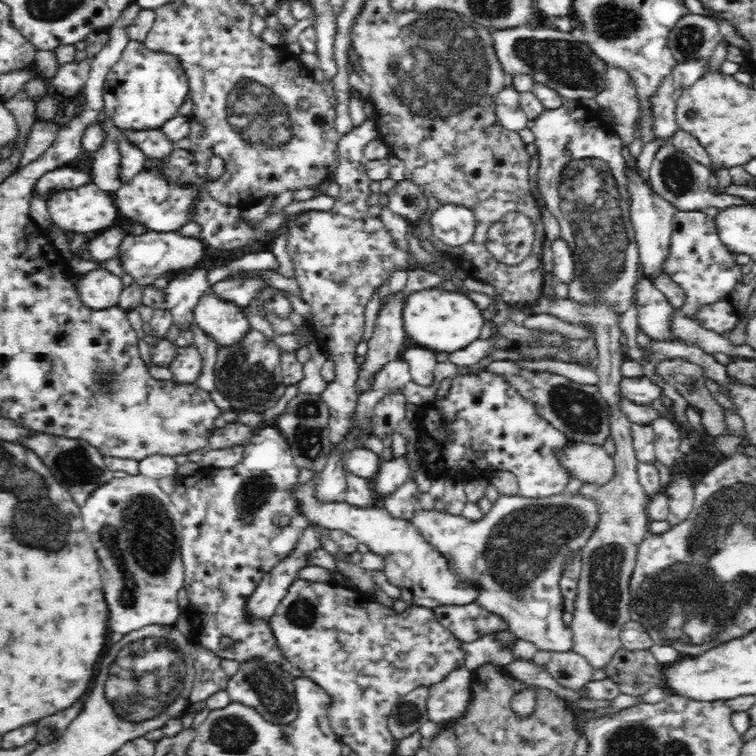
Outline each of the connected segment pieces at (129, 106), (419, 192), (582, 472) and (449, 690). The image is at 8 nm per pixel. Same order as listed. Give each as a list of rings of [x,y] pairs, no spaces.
[[[129,40],[105,82],[104,115],[119,128],[159,129],[164,121],[179,114],[178,108],[188,98],[191,89],[186,68],[176,55],[149,50],[142,44],[142,41]]]
[[[407,176],[400,182],[395,182],[387,195],[388,208],[404,216],[410,223],[419,224],[428,211],[428,193],[424,193],[422,187]]]
[[[580,440],[564,441],[555,449],[553,459],[562,475],[580,484],[604,486],[616,476],[616,461],[604,450],[604,444]]]
[[[464,661],[456,665],[442,680],[427,686],[426,710],[429,720],[438,725],[460,716],[468,702],[471,672],[466,669]]]

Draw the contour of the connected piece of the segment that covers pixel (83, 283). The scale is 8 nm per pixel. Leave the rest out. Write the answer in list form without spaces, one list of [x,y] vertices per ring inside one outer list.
[[[105,267],[90,270],[77,277],[77,288],[80,298],[90,308],[110,308],[116,305],[124,284],[122,277],[117,276]]]

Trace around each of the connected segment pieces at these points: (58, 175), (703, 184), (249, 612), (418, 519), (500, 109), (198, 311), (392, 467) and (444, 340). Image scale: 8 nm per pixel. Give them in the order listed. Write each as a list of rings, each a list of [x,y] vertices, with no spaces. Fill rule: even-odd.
[[[69,163],[44,172],[35,185],[38,186],[40,193],[45,195],[47,187],[55,185],[55,188],[76,188],[90,183],[92,177],[92,172],[88,172],[86,168]]]
[[[673,142],[663,144],[655,153],[649,176],[652,192],[662,199],[669,200],[679,207],[682,211],[700,211],[709,206],[724,208],[728,204],[746,204],[746,200],[740,197],[728,195],[716,195],[711,192],[708,185],[708,177],[711,172],[707,166],[696,162],[692,156],[680,150]]]
[[[310,526],[296,543],[293,552],[277,562],[272,570],[268,570],[250,596],[246,596],[244,602],[244,619],[251,623],[252,621],[266,620],[272,616],[278,602],[288,588],[288,584],[296,579],[294,572],[298,568],[305,566],[305,555],[307,551],[319,548],[318,534]]]
[[[500,494],[492,503],[488,513],[480,520],[467,520],[463,515],[453,516],[445,510],[424,510],[418,503],[418,495],[414,496],[416,508],[412,511],[410,521],[418,528],[420,535],[433,544],[451,564],[460,576],[471,577],[483,588],[482,596],[477,600],[490,612],[498,612],[506,620],[511,621],[517,639],[533,642],[539,650],[552,652],[568,652],[573,650],[574,633],[571,626],[564,624],[562,613],[564,606],[560,601],[561,593],[558,578],[560,564],[564,554],[570,548],[580,549],[593,532],[597,524],[596,503],[584,495],[554,495],[546,498],[524,498],[516,494]]]
[[[512,86],[503,87],[493,96],[498,122],[511,131],[522,130],[530,121],[520,106],[519,98],[520,93]]]
[[[215,289],[200,294],[193,308],[193,318],[219,344],[234,344],[249,326],[244,306],[220,296]]]
[[[404,456],[393,457],[388,462],[381,462],[380,470],[374,481],[376,497],[380,504],[384,496],[396,490],[410,476],[410,460]]]
[[[434,281],[430,283],[430,288],[420,288],[406,294],[402,320],[405,334],[416,340],[419,346],[431,349],[433,352],[454,352],[479,338],[480,330],[484,326],[484,318],[480,311],[478,305],[462,290],[441,290],[435,287]]]

